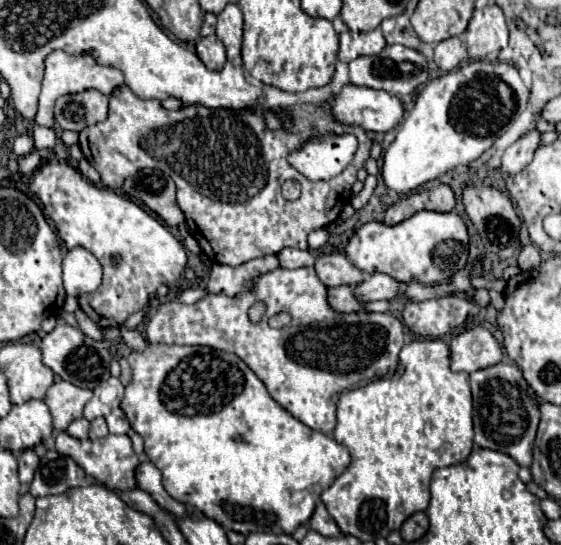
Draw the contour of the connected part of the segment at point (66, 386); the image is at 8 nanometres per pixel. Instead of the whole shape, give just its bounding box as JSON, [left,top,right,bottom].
[44,380,92,430]

